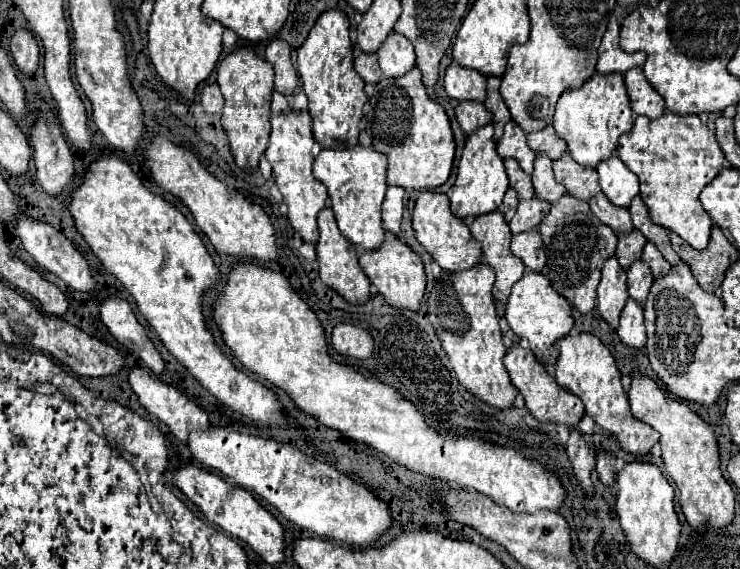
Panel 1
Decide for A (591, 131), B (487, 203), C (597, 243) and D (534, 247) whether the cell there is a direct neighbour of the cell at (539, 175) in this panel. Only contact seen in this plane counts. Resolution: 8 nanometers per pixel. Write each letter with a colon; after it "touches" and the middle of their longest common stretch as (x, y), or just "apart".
A: apart
B: apart
C: touches (560, 198)
D: apart

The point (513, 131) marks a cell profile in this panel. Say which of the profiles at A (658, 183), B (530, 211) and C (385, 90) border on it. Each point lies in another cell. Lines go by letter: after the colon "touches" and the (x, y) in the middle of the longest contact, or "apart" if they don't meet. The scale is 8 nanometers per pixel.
A: apart
B: apart
C: apart

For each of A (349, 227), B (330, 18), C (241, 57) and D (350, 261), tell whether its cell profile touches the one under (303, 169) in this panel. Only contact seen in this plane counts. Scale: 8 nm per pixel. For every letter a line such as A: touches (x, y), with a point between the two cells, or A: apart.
A: touches (320, 181)
B: touches (311, 124)
C: touches (269, 132)
D: touches (317, 223)

